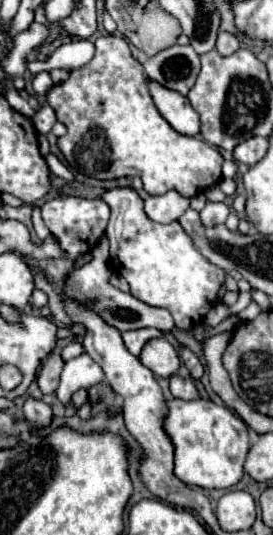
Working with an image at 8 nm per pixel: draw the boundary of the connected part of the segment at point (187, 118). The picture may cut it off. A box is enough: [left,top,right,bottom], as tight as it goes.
[147,82,201,136]

